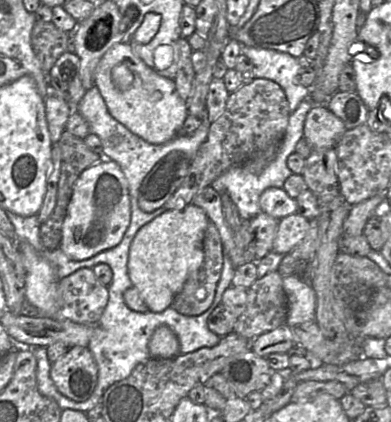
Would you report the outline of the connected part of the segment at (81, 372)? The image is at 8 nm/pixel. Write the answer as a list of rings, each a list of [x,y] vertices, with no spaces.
[[[74,346],[52,363],[50,377],[61,394],[84,402],[96,388],[98,366],[88,347]]]

